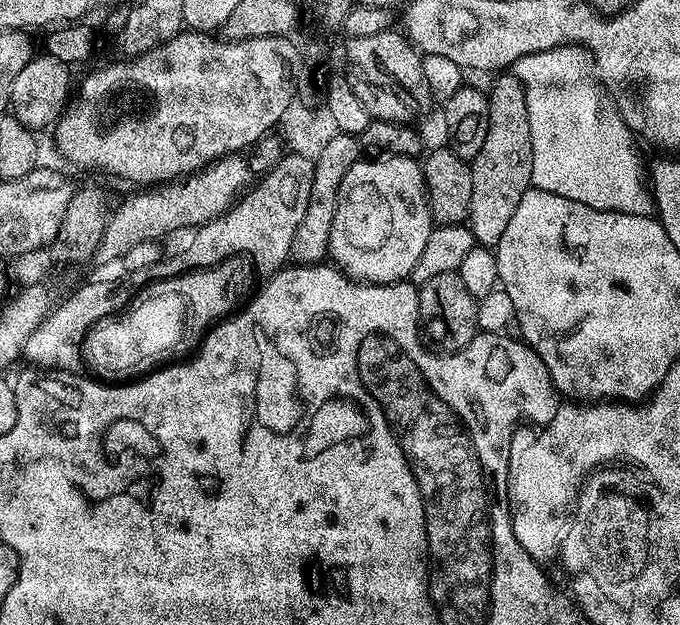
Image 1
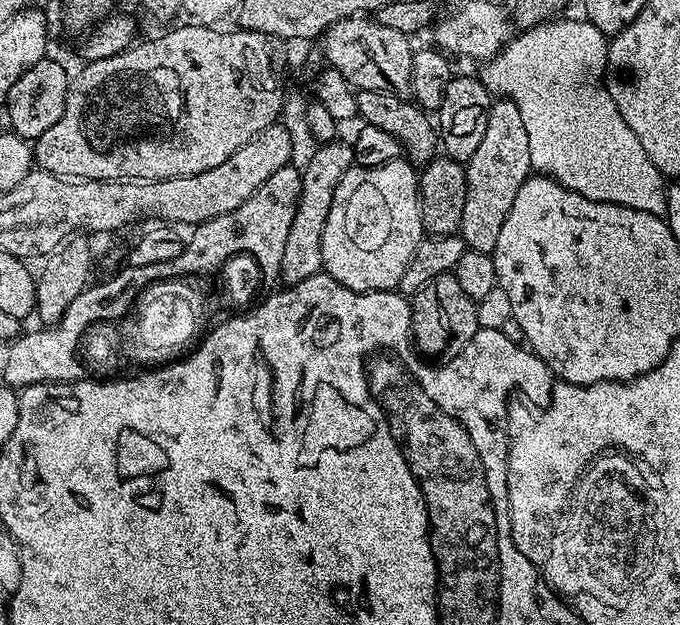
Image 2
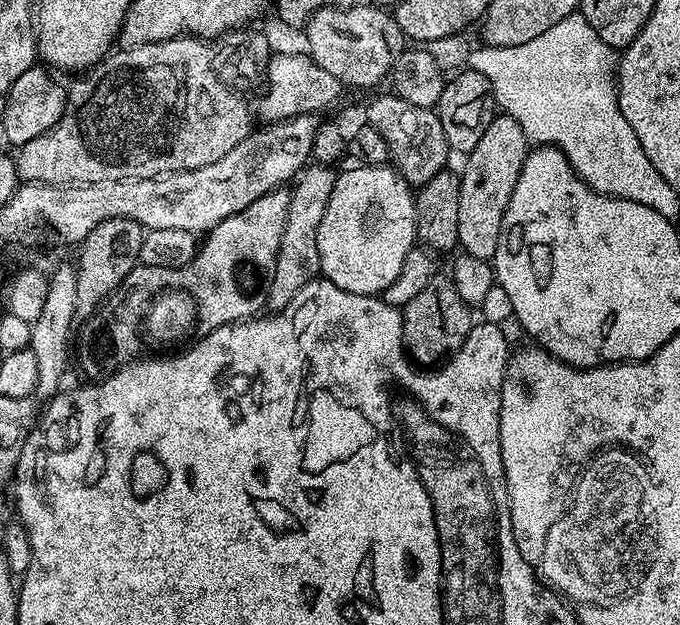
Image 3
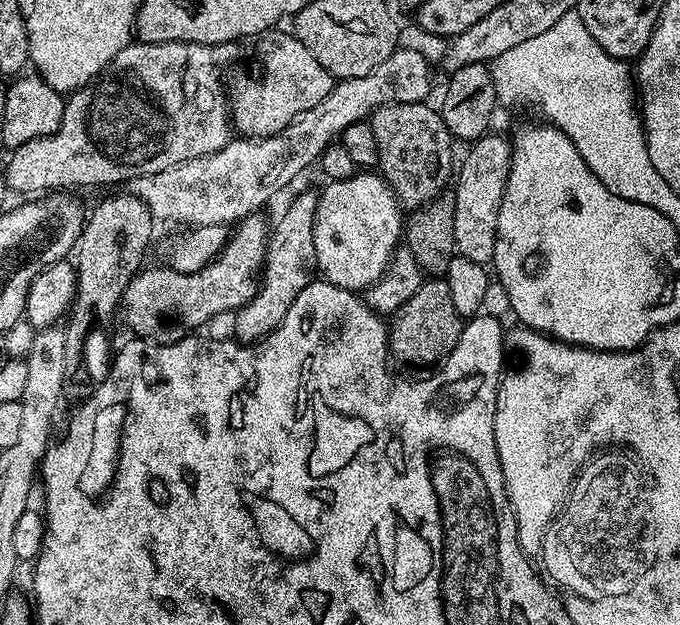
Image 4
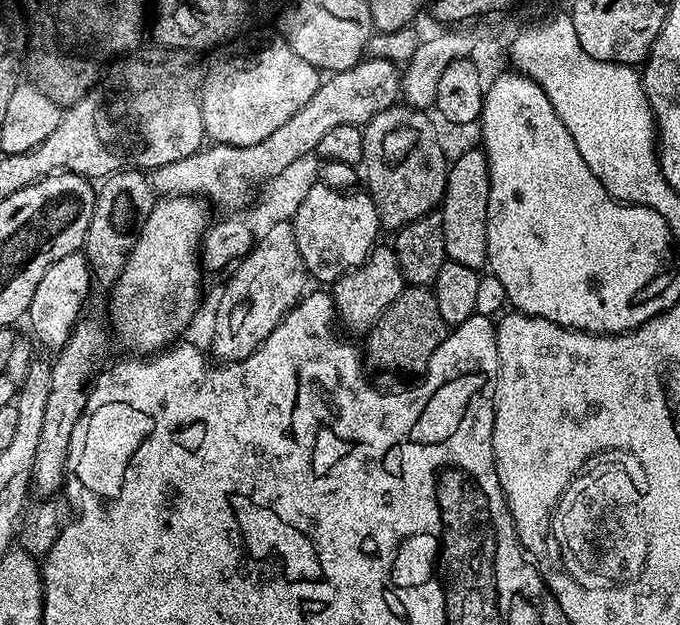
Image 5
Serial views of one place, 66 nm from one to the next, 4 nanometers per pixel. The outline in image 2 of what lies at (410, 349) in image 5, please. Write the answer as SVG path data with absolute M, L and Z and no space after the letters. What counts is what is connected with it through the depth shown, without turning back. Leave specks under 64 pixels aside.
M452 272L438 274L438 278L430 278L426 286L416 291L410 300L412 306L412 338L414 347L421 357L440 356L451 358L459 354L474 338L476 331L481 328L476 313L476 301L462 290L458 278Z

